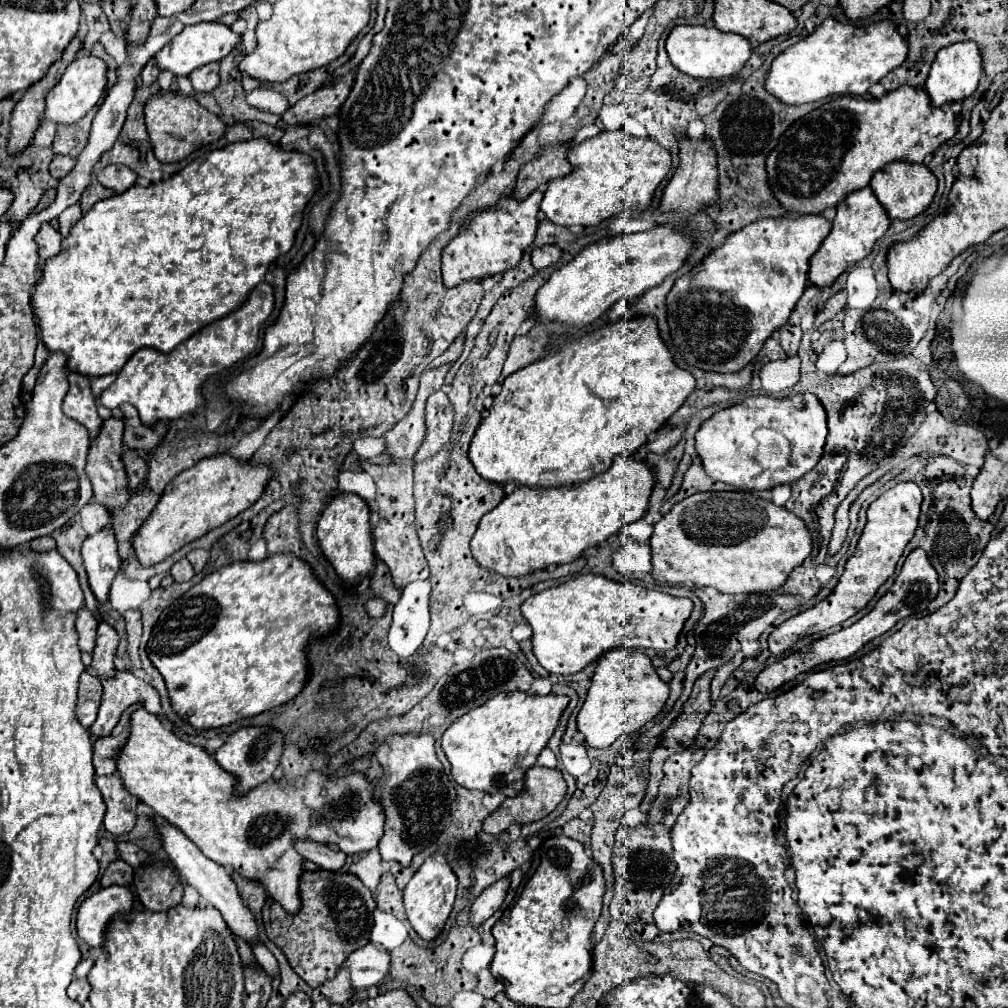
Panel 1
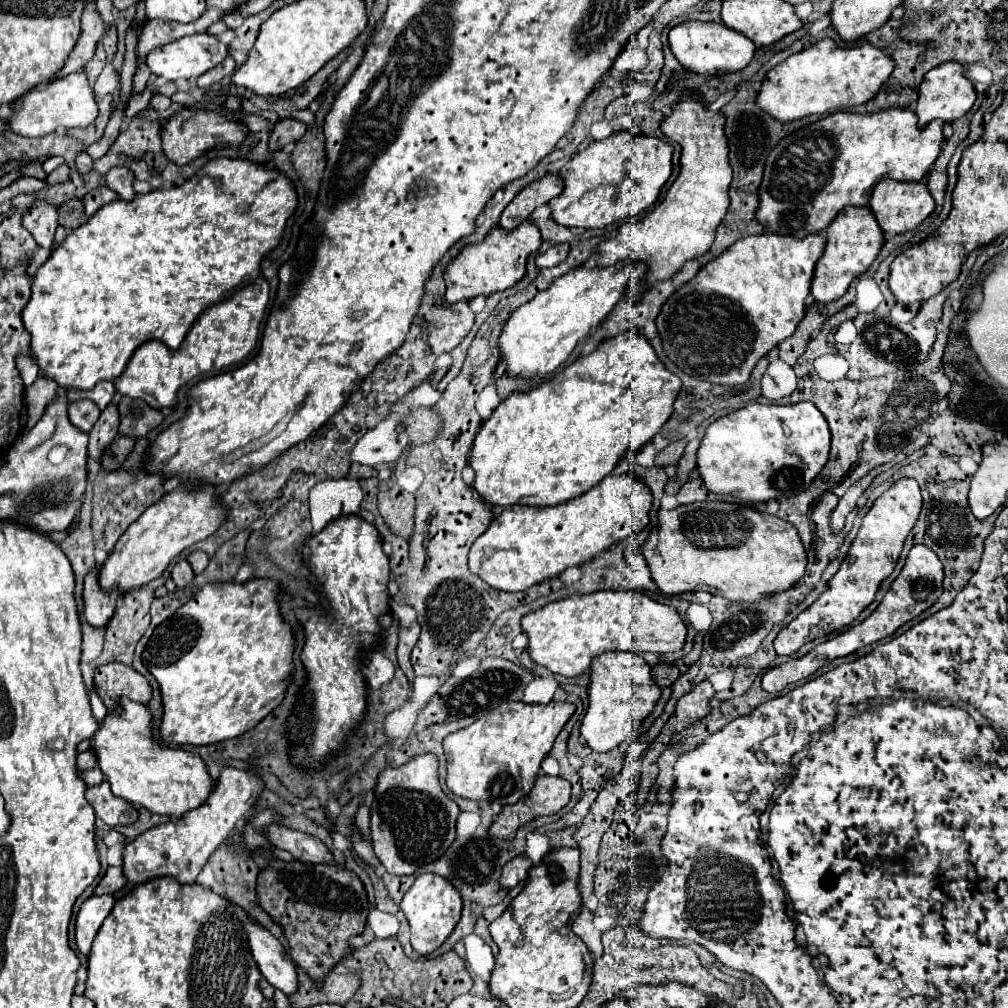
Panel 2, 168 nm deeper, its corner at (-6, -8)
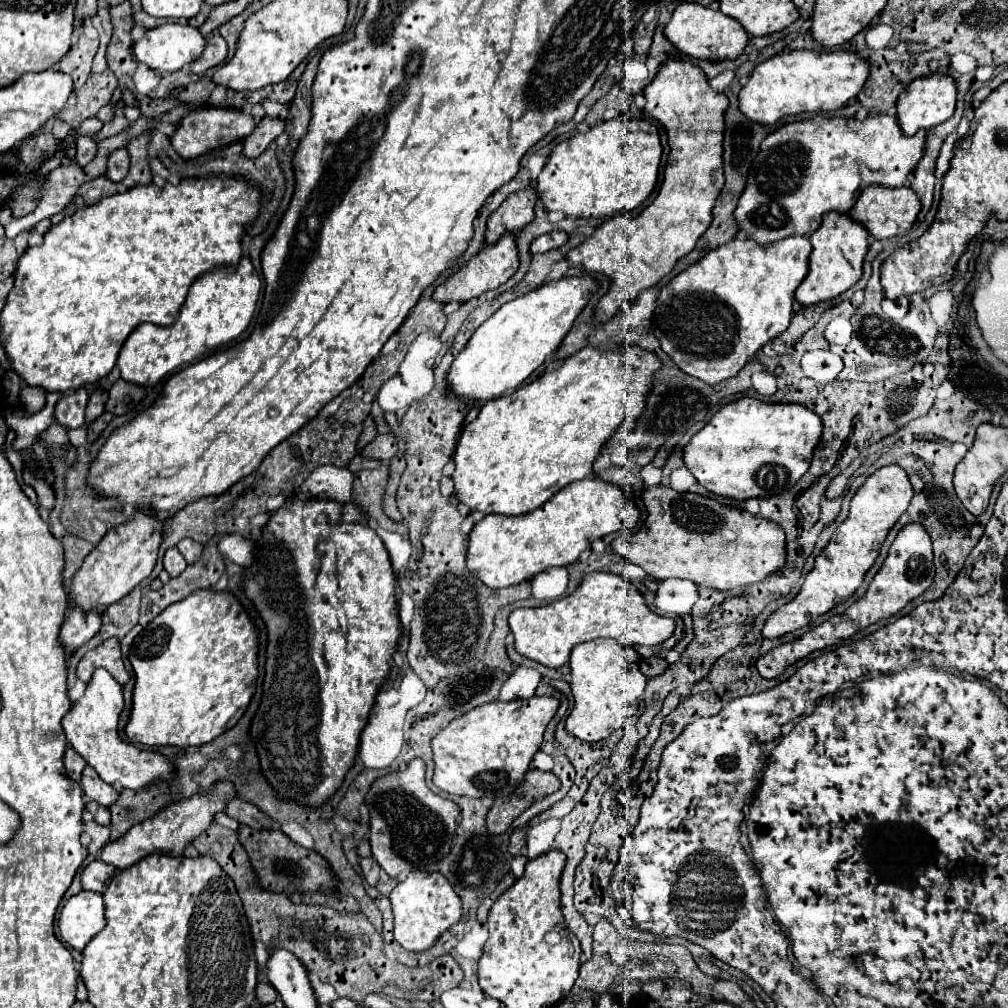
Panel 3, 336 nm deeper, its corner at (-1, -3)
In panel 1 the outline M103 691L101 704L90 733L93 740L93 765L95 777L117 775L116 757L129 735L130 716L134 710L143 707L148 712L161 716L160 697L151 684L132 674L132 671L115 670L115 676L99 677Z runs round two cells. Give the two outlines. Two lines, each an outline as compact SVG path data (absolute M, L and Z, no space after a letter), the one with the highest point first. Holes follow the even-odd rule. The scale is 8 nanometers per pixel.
M115 670L115 676L99 677L99 680L103 691L96 720L89 729L92 740L111 735L122 713L134 704L141 704L148 712L161 716L158 692L132 671Z
M134 704L122 713L111 735L93 740L93 765L95 777L117 775L116 757L129 735L130 716L141 704Z

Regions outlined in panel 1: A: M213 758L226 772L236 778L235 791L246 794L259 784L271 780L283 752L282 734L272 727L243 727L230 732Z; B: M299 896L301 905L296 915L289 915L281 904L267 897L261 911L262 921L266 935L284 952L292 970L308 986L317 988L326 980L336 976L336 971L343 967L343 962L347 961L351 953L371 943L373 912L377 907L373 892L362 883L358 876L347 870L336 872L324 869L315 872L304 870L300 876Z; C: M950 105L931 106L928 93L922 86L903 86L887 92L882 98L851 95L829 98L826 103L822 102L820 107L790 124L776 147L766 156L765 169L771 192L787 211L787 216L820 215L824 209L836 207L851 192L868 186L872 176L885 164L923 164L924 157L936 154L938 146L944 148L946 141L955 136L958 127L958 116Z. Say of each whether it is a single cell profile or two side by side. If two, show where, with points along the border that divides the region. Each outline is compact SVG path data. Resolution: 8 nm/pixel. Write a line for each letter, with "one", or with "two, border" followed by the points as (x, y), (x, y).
A: one
B: one
C: one

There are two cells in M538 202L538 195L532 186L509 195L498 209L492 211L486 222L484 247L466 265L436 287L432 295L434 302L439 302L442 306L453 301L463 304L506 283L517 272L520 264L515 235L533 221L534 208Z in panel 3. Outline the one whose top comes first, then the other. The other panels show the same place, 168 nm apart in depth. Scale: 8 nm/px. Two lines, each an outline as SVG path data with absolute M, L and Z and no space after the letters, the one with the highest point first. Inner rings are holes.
M533 186L509 195L486 222L485 245L494 245L506 234L518 234L533 221L535 205L539 202Z
M506 234L501 236L494 245L484 245L466 265L460 267L444 283L436 287L432 298L434 302L439 302L442 306L453 301L463 304L506 283L517 272L519 264L516 236Z

